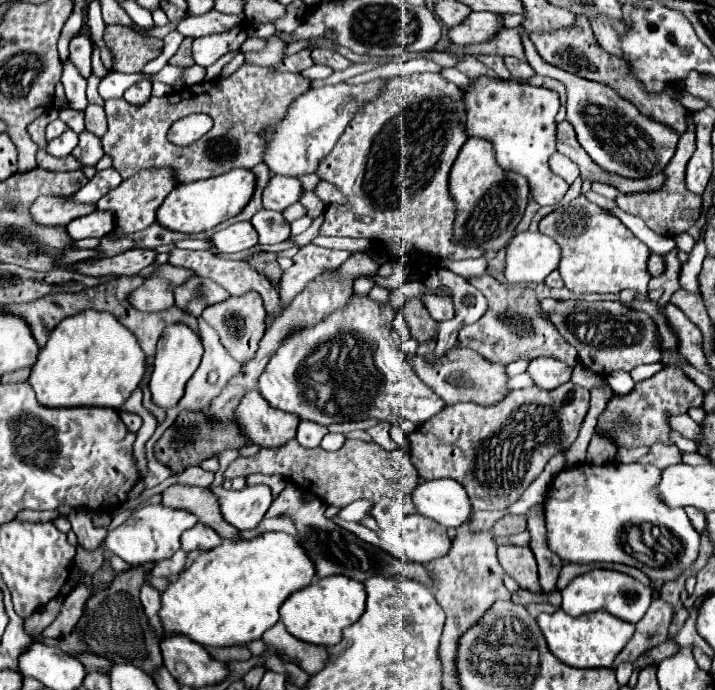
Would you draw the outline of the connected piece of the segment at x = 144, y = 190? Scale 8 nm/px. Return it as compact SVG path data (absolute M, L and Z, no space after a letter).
M150 168L150 170L142 170L138 174L134 174L128 180L122 180L122 184L114 190L110 190L104 198L98 200L98 208L100 210L112 210L116 214L116 236L122 234L130 234L130 232L138 232L148 228L152 222L156 222L156 210L162 206L164 198L172 192L172 188L176 186L176 174L172 174L174 170L170 168Z

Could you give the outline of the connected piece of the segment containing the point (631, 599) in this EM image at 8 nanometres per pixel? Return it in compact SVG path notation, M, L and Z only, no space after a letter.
M600 568L574 578L562 592L562 610L574 618L596 610L606 610L624 622L636 624L646 614L650 602L652 602L652 588L640 584L638 580L622 572L600 570Z

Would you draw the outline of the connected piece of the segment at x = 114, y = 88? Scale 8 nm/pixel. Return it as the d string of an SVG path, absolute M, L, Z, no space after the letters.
M110 72L98 86L98 94L108 100L108 98L120 98L124 90L130 84L136 84L138 80L144 80L142 74L122 74L122 72Z

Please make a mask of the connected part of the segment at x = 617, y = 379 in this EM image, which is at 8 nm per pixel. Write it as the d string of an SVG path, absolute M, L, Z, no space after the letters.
M616 372L616 374L610 374L606 378L606 382L612 386L614 394L628 394L632 388L634 388L634 380L630 378L628 372Z

